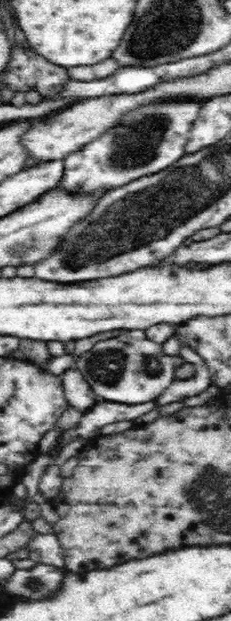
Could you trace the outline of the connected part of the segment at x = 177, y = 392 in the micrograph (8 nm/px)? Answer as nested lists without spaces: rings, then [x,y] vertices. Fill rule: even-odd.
[[[182,343],[180,355],[187,361],[193,364],[195,375],[189,379],[175,380],[167,389],[165,393],[159,395],[155,399],[155,406],[163,407],[169,403],[182,402],[186,397],[193,397],[203,393],[211,385],[210,373],[203,358],[189,345]]]

